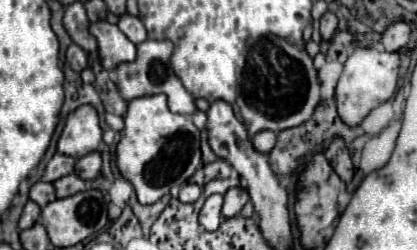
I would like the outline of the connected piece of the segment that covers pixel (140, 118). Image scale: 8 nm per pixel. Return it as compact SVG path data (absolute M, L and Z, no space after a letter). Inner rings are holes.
M148 95L148 97L136 97L128 103L128 111L124 115L124 131L122 139L116 147L116 165L124 179L128 179L134 185L134 191L138 195L138 201L142 205L156 203L162 195L166 195L174 185L186 183L196 169L202 167L200 159L200 131L194 129L194 123L190 117L176 115L166 105L166 95Z

